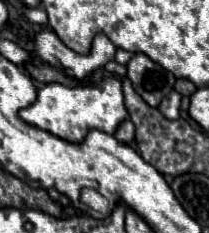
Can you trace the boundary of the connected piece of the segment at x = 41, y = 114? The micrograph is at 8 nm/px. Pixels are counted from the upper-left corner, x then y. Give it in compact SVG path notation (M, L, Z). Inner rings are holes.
M107 76L99 80L97 84L91 86L63 86L57 82L45 84L37 92L37 100L29 104L27 108L19 110L19 116L27 122L33 124L41 130L47 130L63 140L69 142L81 142L87 134L87 130L97 128L107 134L113 134L117 126L129 118L125 104L123 104L123 90L121 90L121 80L117 76Z

